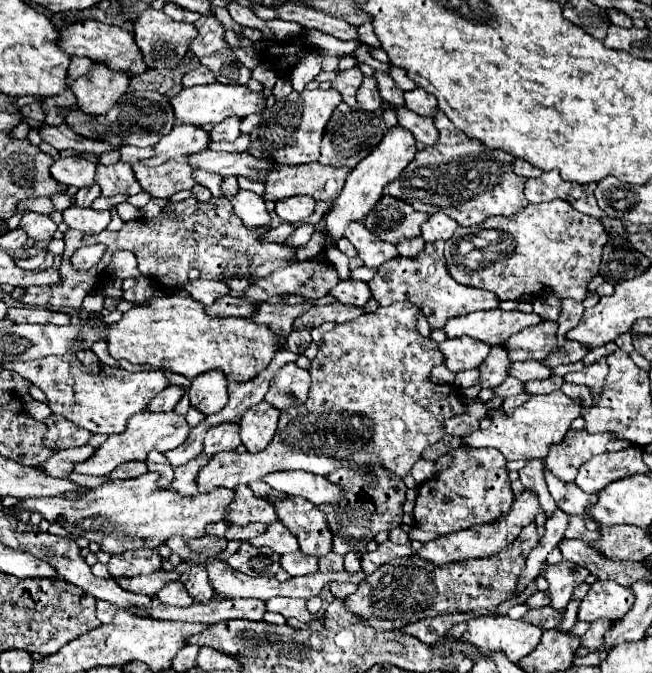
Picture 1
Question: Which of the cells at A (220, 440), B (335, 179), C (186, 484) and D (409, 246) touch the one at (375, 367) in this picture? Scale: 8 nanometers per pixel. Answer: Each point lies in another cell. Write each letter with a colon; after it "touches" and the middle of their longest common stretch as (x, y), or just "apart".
A: touches (224, 450)
B: apart
C: touches (198, 474)
D: apart

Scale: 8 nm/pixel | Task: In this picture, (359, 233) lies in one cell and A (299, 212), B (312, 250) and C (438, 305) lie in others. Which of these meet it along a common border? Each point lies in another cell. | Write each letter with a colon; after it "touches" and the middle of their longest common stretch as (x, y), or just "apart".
A: apart
B: apart
C: touches (388, 261)

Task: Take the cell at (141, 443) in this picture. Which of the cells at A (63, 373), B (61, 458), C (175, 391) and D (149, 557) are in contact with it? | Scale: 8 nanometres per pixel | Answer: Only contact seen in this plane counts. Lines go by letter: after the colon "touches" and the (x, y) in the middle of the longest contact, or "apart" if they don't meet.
A: touches (127, 422)
B: touches (85, 461)
C: touches (159, 411)
D: apart

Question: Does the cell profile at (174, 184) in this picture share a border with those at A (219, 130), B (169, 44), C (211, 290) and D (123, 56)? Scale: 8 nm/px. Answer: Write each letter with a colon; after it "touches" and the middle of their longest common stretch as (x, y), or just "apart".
A: apart
B: apart
C: apart
D: apart

